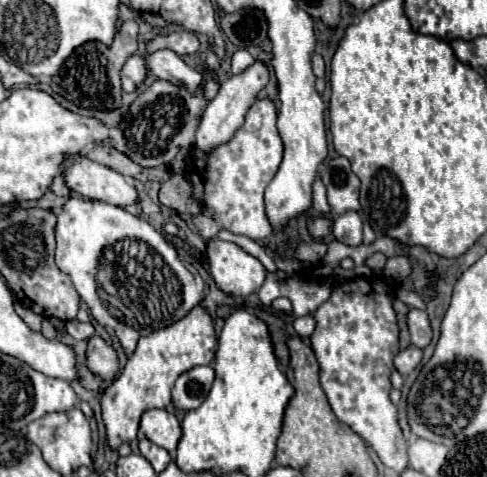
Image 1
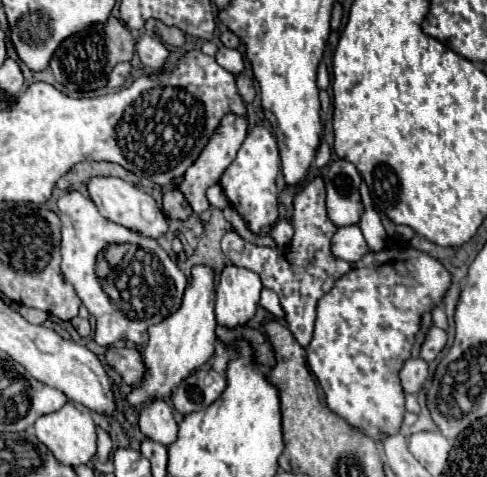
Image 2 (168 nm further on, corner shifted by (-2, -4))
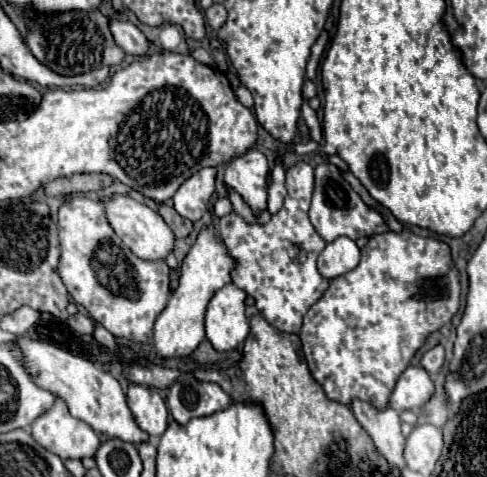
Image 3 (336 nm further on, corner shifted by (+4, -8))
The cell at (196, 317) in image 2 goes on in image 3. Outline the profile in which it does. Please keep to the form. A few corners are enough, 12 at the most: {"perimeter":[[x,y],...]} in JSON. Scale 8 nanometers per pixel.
{"perimeter":[[214,224],[200,230],[154,324],[160,356],[204,340],[204,312],[236,260]]}

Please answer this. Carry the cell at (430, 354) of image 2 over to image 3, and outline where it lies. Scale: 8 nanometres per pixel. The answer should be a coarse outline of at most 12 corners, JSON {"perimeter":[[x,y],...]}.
{"perimeter":[[438,344],[422,356],[422,368],[438,374],[444,366],[444,348]]}

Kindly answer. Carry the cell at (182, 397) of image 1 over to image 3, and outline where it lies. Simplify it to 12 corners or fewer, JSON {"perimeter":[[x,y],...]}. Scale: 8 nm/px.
{"perimeter":[[178,378],[166,406],[178,424],[232,404],[214,382]]}

